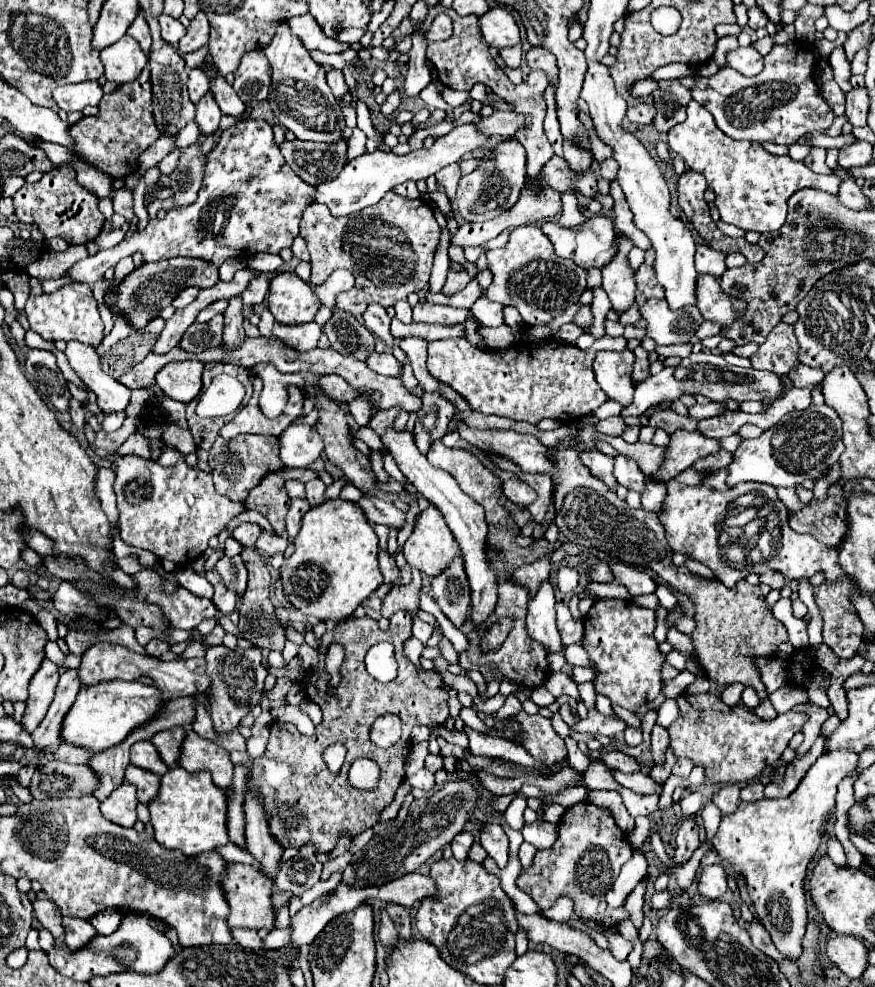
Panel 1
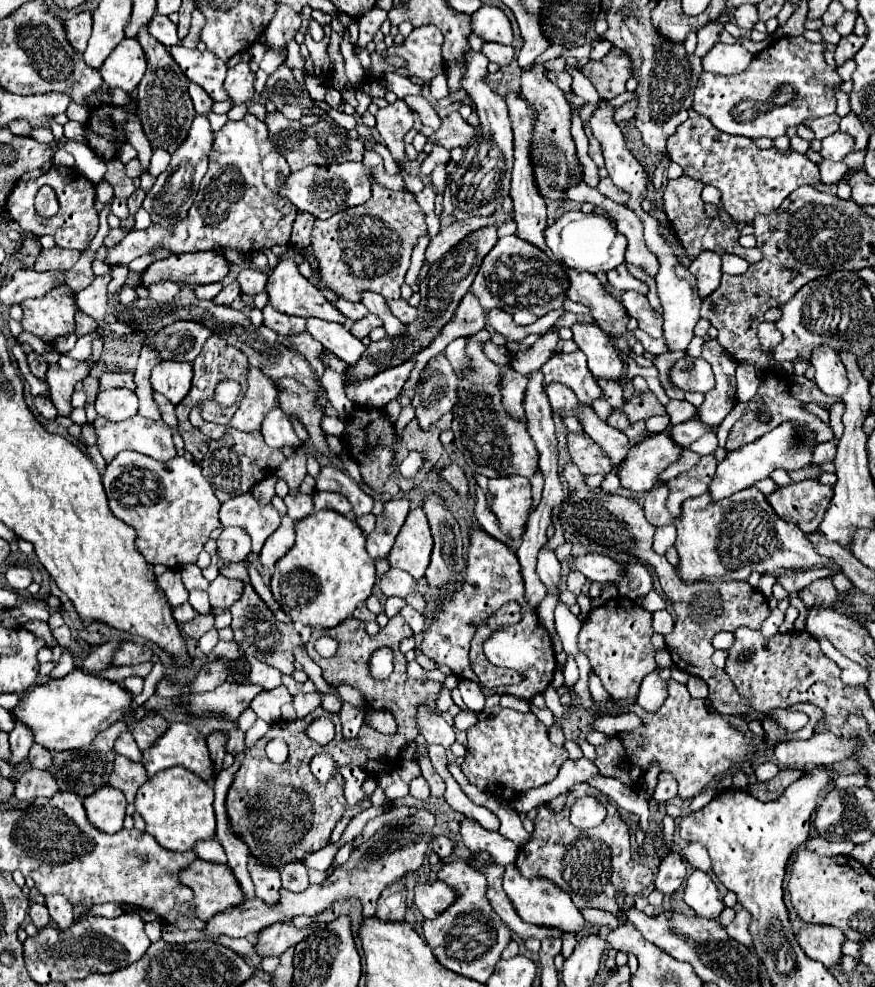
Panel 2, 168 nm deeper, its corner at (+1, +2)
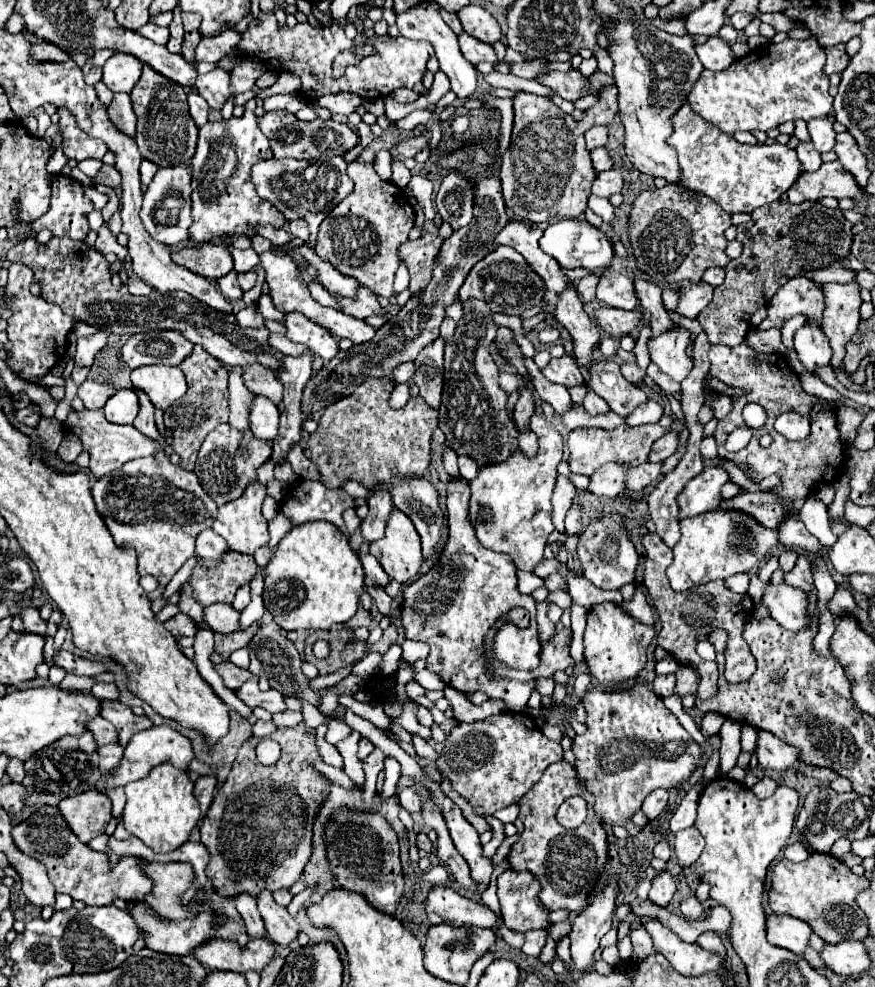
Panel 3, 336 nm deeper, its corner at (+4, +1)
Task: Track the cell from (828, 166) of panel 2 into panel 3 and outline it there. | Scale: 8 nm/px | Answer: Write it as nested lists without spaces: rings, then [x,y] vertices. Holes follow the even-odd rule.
[[[800,142],[796,146],[796,152],[798,152],[798,160],[802,164],[802,170],[808,170],[808,172],[814,172],[820,168],[822,160],[820,160],[820,152],[814,148],[814,144],[810,142]]]

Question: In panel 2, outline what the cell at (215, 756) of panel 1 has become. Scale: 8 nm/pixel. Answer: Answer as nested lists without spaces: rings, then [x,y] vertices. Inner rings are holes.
[[[171,723],[169,731],[157,741],[157,747],[143,753],[143,765],[149,777],[177,765],[191,769],[205,781],[215,775],[215,763],[209,755],[207,741],[191,723]]]

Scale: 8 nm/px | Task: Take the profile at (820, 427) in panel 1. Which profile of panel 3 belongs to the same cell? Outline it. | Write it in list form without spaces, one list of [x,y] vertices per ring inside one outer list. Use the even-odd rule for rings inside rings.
[[[704,468],[698,476],[686,482],[684,490],[678,494],[678,520],[688,516],[700,516],[704,512],[712,512],[718,508],[720,488],[728,482],[728,474],[722,468]]]

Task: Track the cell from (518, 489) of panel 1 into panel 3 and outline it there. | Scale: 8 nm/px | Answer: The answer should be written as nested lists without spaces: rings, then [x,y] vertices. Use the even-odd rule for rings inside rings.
[[[538,412],[530,420],[530,428],[534,428],[534,434],[538,436],[538,454],[526,456],[520,448],[514,450],[506,460],[492,462],[480,468],[478,476],[470,480],[470,524],[474,526],[476,538],[480,544],[488,550],[508,554],[518,570],[532,570],[542,558],[546,548],[546,538],[554,532],[552,524],[552,490],[554,490],[554,478],[556,478],[556,466],[562,460],[562,436],[552,428],[552,424]]]

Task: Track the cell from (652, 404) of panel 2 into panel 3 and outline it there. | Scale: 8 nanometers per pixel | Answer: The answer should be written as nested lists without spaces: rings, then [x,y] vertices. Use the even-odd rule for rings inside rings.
[[[596,360],[590,364],[588,372],[590,378],[586,386],[598,396],[602,396],[608,406],[620,416],[626,416],[626,412],[648,400],[648,396],[638,386],[626,382],[626,378],[620,374],[620,366],[614,360]]]

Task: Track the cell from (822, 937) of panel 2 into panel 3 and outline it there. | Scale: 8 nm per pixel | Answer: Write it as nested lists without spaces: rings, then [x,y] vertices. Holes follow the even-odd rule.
[[[766,914],[766,940],[772,946],[786,948],[794,954],[802,954],[808,946],[812,928],[798,918],[786,914]]]

